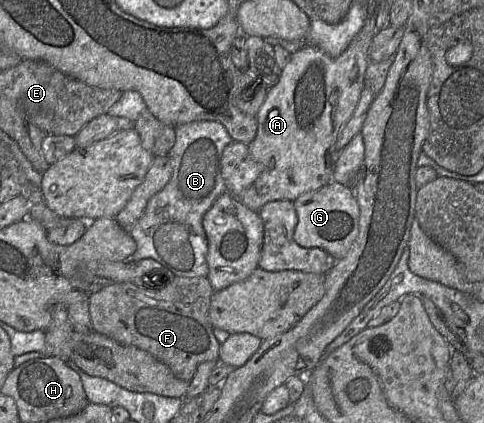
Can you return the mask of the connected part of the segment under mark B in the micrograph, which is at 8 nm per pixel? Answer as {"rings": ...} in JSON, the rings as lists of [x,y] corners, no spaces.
{"rings":[[[217,121],[189,122],[175,127],[175,133],[175,143],[167,154],[172,166],[172,175],[165,187],[149,199],[142,216],[132,228],[130,235],[136,242],[137,248],[127,261],[132,263],[143,259],[153,259],[175,276],[207,277],[208,243],[202,219],[214,201],[227,191],[221,175],[220,162],[224,148],[233,139],[225,127]]]}

